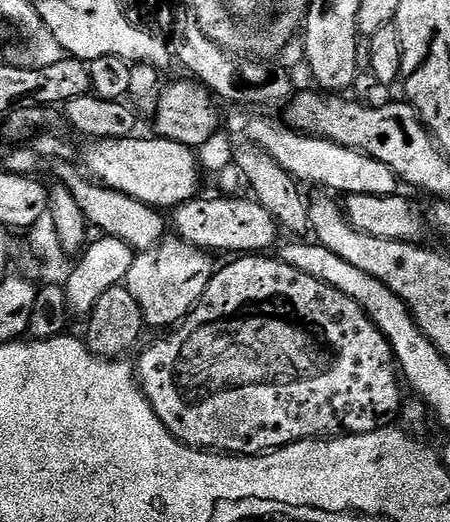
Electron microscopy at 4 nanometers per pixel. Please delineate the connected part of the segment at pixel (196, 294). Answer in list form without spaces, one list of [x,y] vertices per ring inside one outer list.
[[[177,237],[163,238],[151,251],[135,254],[124,286],[130,290],[132,297],[136,297],[147,328],[173,328],[198,306],[202,294],[214,278],[216,263],[210,259],[213,258],[201,247],[194,247]]]

